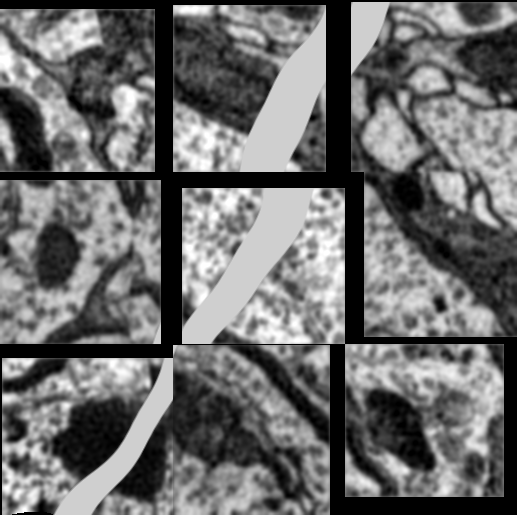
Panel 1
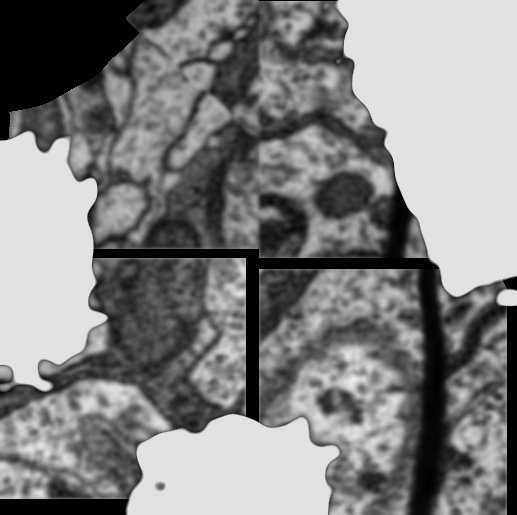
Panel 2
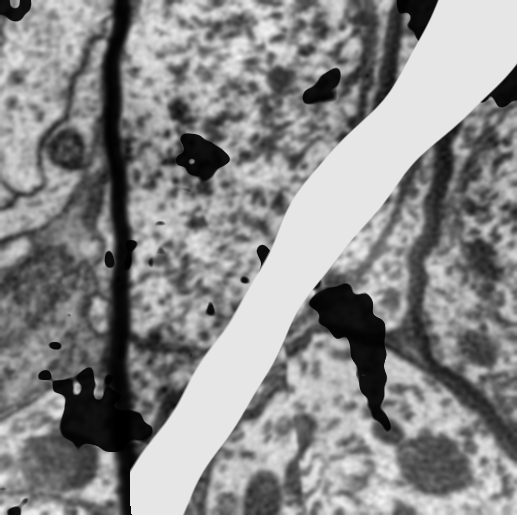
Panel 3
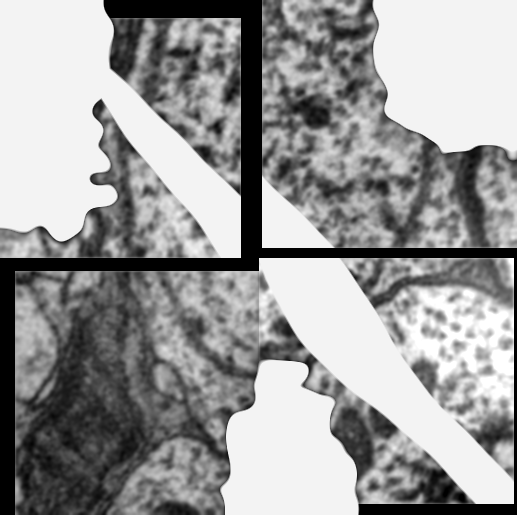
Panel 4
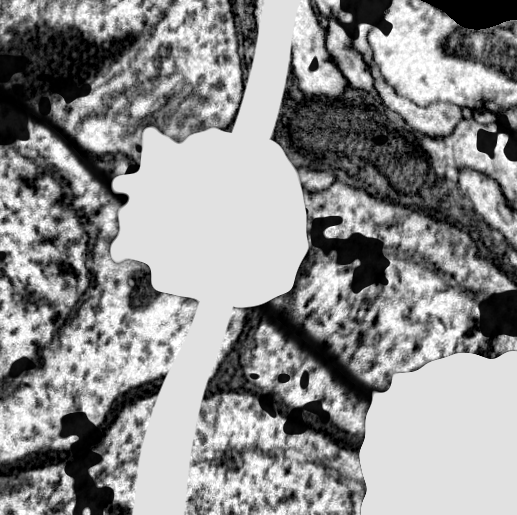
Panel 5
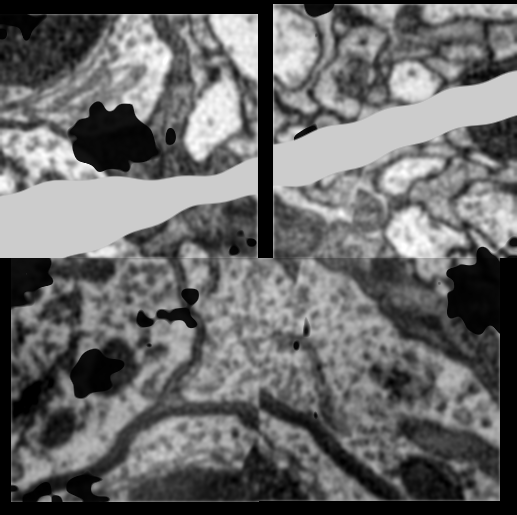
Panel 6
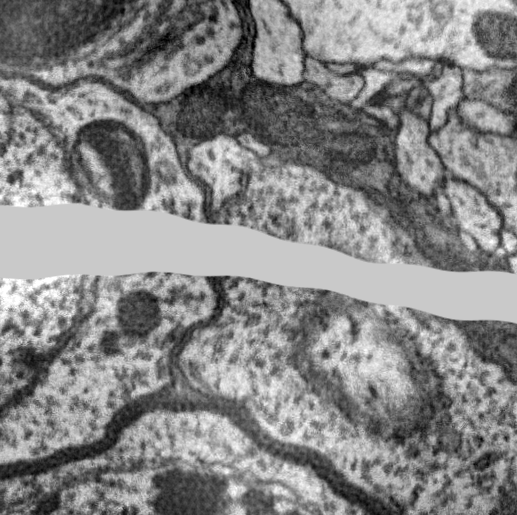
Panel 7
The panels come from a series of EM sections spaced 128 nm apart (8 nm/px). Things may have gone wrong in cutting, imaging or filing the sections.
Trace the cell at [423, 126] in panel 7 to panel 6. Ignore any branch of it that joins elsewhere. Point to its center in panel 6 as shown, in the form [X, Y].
[419, 242]

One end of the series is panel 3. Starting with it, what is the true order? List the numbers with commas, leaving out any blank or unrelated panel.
3, 4, 5, 2, 7, 1, 6

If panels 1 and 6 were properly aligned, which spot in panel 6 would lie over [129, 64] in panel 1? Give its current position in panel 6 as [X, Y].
[182, 222]

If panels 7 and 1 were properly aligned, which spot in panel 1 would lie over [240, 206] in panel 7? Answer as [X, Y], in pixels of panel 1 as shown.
[148, 142]

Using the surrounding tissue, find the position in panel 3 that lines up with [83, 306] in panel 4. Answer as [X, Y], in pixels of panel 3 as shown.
[45, 229]

